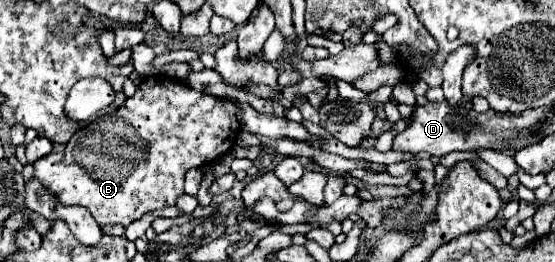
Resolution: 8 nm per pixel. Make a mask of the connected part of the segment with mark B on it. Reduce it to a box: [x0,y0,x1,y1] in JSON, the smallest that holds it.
[33,75,237,225]

